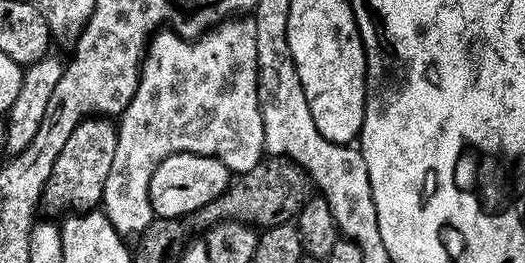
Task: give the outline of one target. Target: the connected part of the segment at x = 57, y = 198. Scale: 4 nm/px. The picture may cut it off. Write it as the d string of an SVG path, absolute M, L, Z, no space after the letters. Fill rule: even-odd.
M90 117L77 126L63 153L59 153L51 181L45 187L43 203L46 208L69 211L65 213L88 213L102 206L107 177L117 152L118 130L118 124L105 117Z

